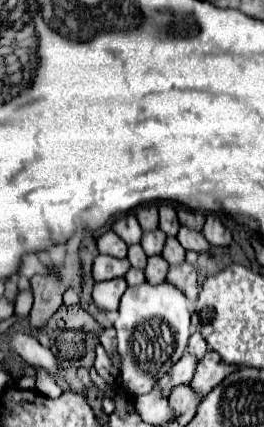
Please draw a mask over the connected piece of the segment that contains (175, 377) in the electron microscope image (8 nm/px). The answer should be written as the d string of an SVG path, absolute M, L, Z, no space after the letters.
M185 353L171 369L165 377L161 377L161 381L157 383L161 387L161 393L165 397L169 397L171 389L177 387L177 385L183 385L183 383L189 383L193 379L193 373L195 373L195 365L197 365L197 359L189 353Z

